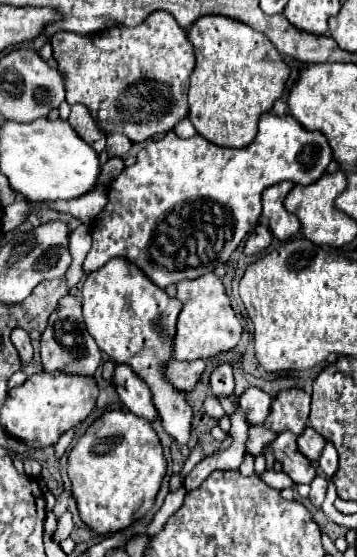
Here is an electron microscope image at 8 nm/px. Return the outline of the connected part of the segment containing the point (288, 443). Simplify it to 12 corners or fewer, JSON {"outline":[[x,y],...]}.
{"outline":[[281,432],[265,444],[295,484],[309,484],[315,468],[297,450],[297,436]]}

